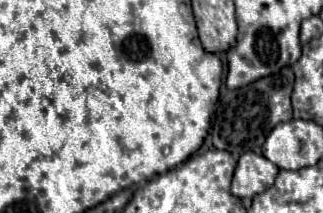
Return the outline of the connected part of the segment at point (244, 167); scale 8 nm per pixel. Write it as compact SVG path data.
M248 151L240 155L232 179L232 195L236 197L254 197L268 187L272 187L274 179L278 175L278 167L268 161L264 155L256 155L254 151Z

